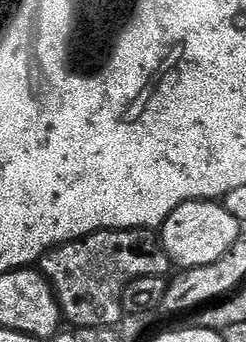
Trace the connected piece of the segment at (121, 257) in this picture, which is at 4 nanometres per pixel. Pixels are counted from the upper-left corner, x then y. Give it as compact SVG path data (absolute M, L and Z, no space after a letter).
M101 229L70 241L67 245L49 249L40 262L40 271L54 289L63 318L70 323L109 322L106 321L109 317L122 313L122 296L128 283L145 277L166 277L171 269L172 263L168 259L168 251L164 251L161 236L152 229Z

